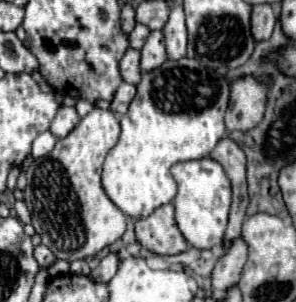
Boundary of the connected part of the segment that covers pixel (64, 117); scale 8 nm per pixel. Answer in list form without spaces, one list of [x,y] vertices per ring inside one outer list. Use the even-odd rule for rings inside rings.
[[[61,105],[59,111],[57,111],[57,115],[55,115],[55,119],[53,119],[53,123],[51,123],[51,133],[61,139],[61,137],[65,137],[77,123],[79,123],[79,115],[77,115],[75,107],[65,107],[65,105]]]

